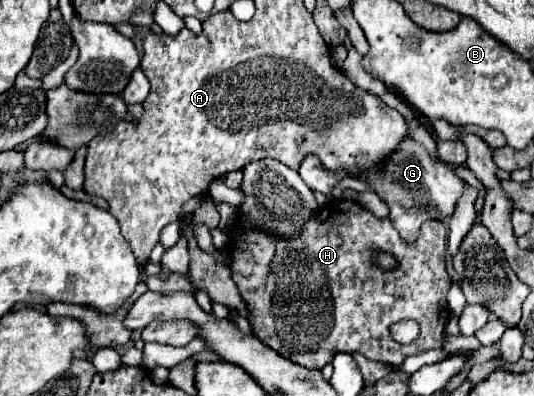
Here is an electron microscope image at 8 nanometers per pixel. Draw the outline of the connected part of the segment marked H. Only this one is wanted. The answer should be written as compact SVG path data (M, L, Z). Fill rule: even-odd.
M337 198L323 204L313 218L305 220L301 234L295 234L293 238L275 238L273 234L249 224L249 220L237 222L229 230L227 250L233 256L231 276L239 286L239 294L249 310L253 336L295 364L321 370L339 352L359 352L369 360L399 368L407 356L443 346L441 334L449 320L447 290L451 280L445 270L447 228L439 220L425 222L417 240L407 244L393 228L389 218L377 218L357 202ZM373 248L393 254L399 266L393 272L379 270L371 260ZM407 318L421 324L421 334L411 344L399 344L391 338L389 326Z

